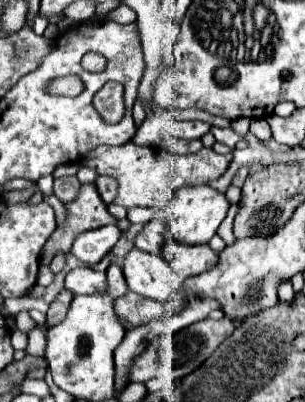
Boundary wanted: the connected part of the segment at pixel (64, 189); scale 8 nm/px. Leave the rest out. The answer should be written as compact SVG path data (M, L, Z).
M63 176L63 178L55 178L55 196L61 200L61 202L73 202L79 194L79 188L81 188L81 182L77 180L77 176Z

